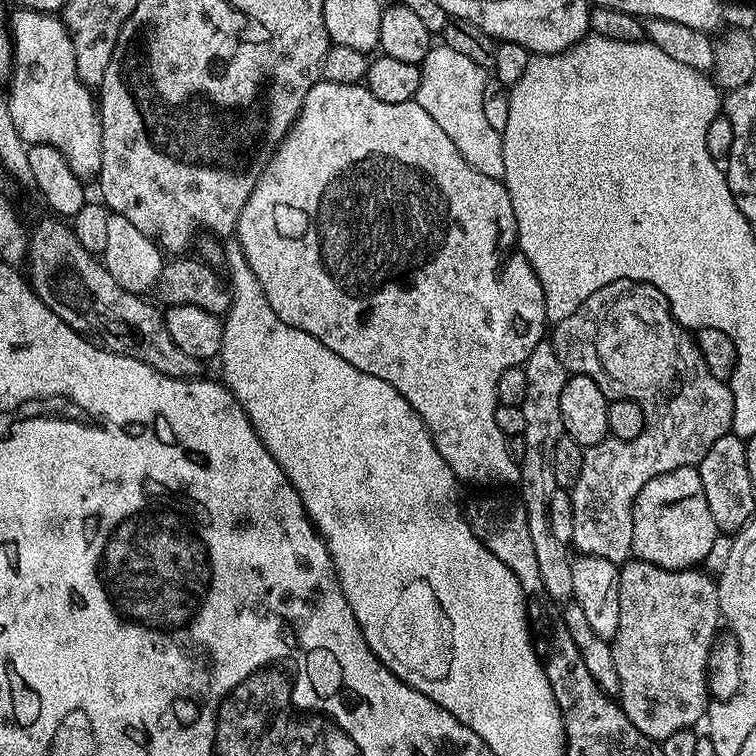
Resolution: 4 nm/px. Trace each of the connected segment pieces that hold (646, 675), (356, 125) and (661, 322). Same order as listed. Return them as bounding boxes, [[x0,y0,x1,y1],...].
[[610,558,722,742],[234,80,548,485],[550,280,732,566]]

